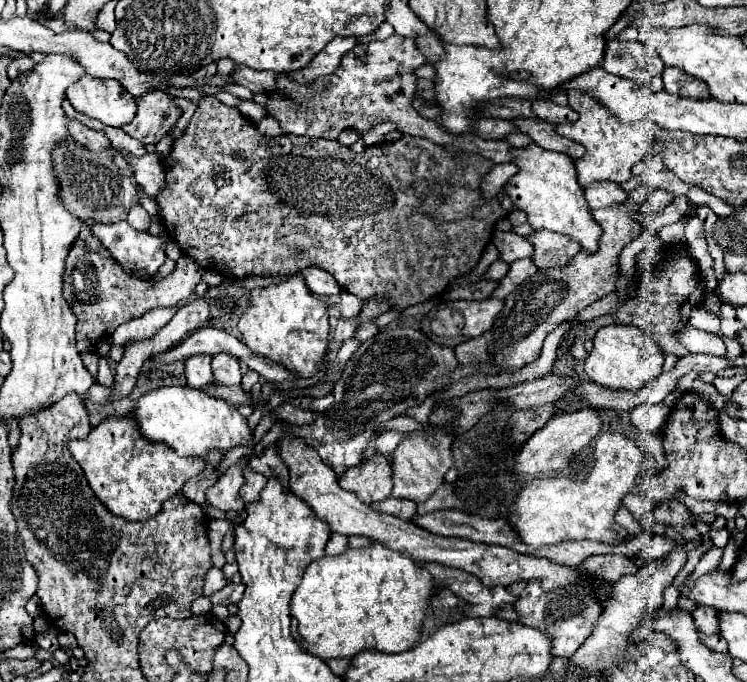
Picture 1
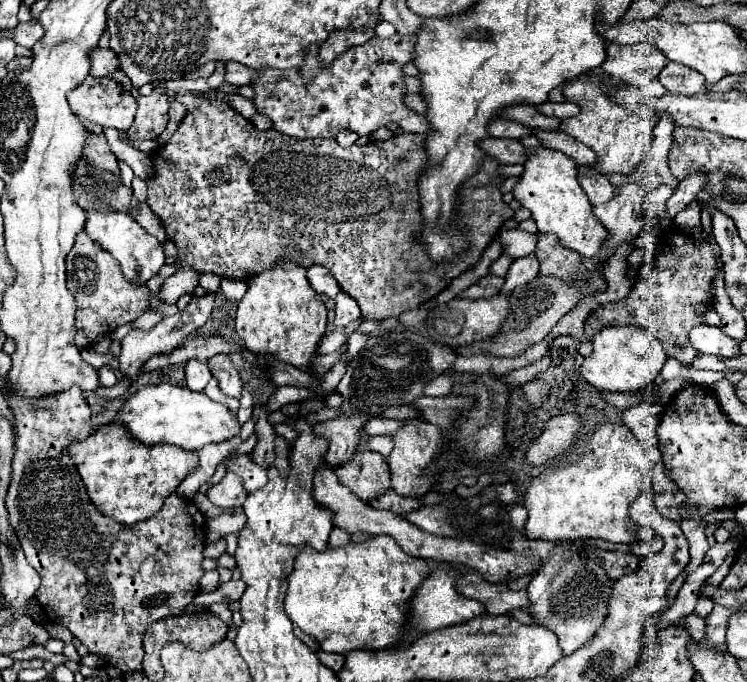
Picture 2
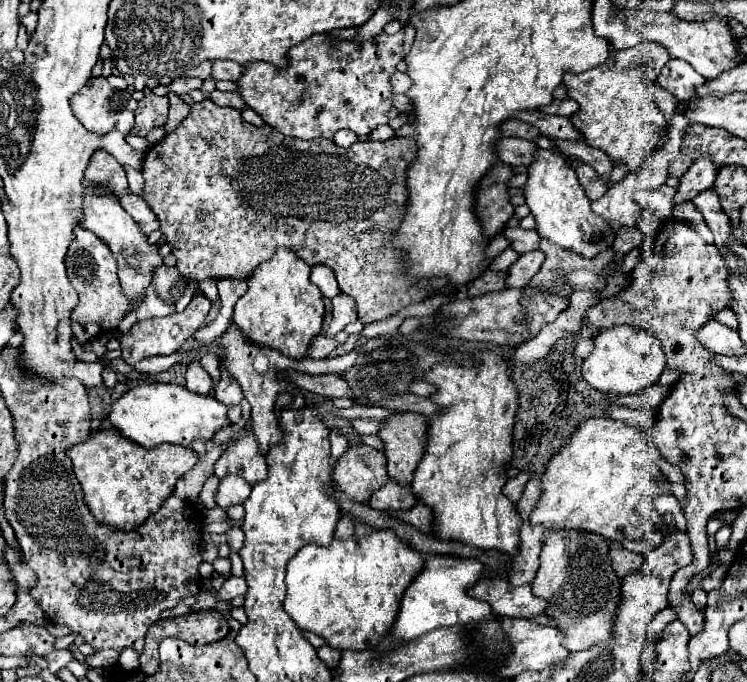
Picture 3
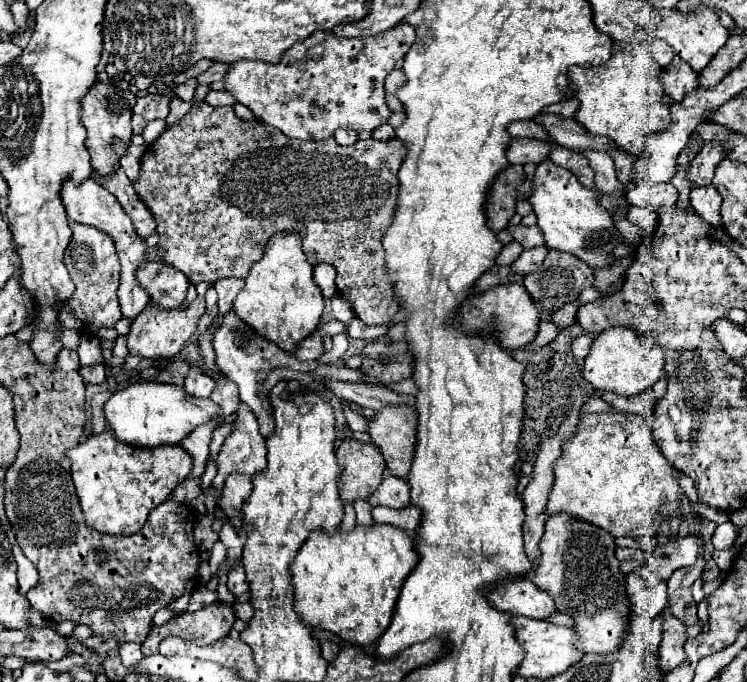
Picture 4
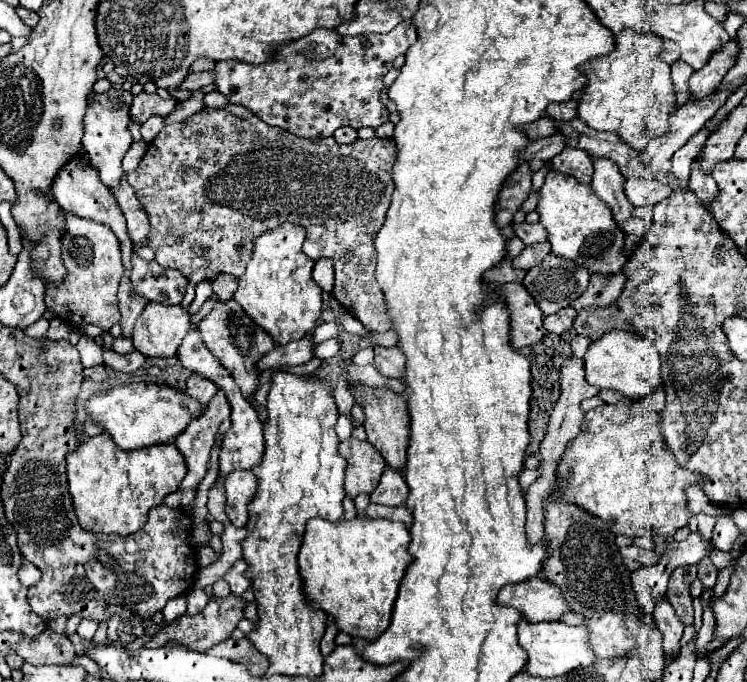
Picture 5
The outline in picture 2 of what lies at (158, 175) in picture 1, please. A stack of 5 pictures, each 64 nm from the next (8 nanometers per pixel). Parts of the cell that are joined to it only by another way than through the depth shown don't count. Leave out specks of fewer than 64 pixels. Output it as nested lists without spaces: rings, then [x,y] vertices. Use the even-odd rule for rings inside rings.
[[[115,128],[104,129],[104,134],[108,142],[110,142],[112,152],[116,158],[126,162],[134,170],[134,176],[138,176],[142,180],[150,180],[154,176],[154,166],[152,166],[152,156],[150,154],[140,152],[140,150],[136,150],[132,146],[120,142]]]

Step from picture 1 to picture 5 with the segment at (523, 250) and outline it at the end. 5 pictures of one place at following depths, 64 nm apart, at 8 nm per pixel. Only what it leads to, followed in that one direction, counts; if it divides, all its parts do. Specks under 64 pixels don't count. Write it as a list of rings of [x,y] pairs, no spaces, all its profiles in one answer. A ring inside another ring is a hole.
[[[522,222],[522,224],[514,224],[514,234],[526,244],[538,244],[538,242],[546,242],[548,234],[546,234],[546,228],[542,224],[528,224],[528,222]]]

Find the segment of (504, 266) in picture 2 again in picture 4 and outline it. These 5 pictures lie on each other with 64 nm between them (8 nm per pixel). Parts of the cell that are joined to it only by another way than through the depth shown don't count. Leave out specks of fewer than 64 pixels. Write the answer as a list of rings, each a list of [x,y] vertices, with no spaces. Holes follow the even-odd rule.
[[[510,242],[500,250],[500,254],[496,258],[496,264],[498,266],[510,266],[520,254],[522,254],[522,246],[518,242]]]

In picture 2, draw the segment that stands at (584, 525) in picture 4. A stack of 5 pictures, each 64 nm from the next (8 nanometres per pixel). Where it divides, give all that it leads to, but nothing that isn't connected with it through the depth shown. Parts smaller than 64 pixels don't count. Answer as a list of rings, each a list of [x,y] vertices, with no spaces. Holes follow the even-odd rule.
[[[556,548],[546,560],[546,566],[530,580],[526,592],[530,598],[530,614],[536,624],[546,626],[558,636],[562,654],[576,652],[586,640],[590,640],[602,626],[608,612],[608,598],[612,580],[606,576],[594,550],[576,554],[566,548]]]

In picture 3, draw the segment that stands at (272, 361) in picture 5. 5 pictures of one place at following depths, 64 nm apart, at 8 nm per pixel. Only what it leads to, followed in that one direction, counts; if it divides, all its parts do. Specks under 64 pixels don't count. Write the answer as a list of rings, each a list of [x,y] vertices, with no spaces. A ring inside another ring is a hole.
[[[320,334],[318,338],[314,338],[314,342],[312,342],[310,350],[308,350],[308,356],[310,358],[326,358],[336,346],[338,346],[338,342],[336,342],[334,336],[328,338],[328,336]]]

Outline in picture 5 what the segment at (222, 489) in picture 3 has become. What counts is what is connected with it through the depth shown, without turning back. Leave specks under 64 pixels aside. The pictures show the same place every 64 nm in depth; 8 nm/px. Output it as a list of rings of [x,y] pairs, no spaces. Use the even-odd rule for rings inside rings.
[[[234,470],[226,476],[226,514],[236,528],[242,528],[248,520],[248,502],[256,492],[256,476],[250,470]]]

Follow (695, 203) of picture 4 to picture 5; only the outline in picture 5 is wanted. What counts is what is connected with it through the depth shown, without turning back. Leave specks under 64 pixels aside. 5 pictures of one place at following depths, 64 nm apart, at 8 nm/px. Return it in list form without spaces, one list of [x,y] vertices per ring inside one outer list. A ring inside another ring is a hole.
[[[694,160],[694,164],[692,164],[690,190],[696,194],[698,202],[710,212],[710,202],[718,196],[718,186],[716,186],[712,174],[704,174],[704,172],[698,168],[698,160]]]

